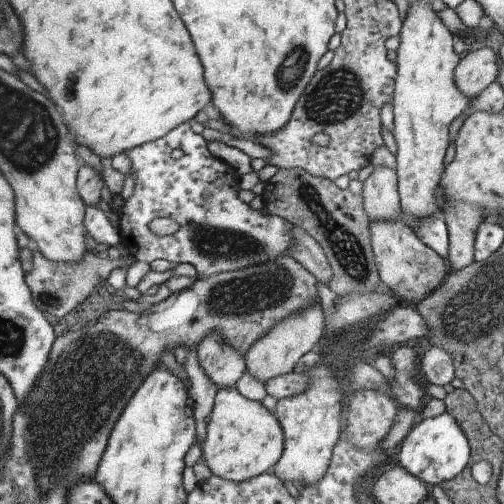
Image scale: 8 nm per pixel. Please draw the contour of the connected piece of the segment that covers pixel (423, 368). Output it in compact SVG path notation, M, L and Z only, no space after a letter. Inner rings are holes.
M431 348L419 358L419 371L424 382L443 387L454 379L451 353Z

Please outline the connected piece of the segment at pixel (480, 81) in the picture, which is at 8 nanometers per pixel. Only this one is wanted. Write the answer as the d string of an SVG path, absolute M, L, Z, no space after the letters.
M483 46L467 52L453 70L453 82L465 97L479 95L491 82L496 81L501 67L497 52Z

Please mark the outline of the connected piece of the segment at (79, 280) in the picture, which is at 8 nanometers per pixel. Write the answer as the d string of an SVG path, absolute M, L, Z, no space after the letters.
M29 244L31 254L33 254L33 268L29 274L25 273L25 284L31 292L33 304L37 310L52 314L55 318L61 318L70 310L73 310L77 304L81 304L83 300L90 296L93 288L101 282L106 280L112 269L124 268L131 266L131 256L118 256L116 259L110 260L108 258L97 258L91 252L85 252L83 258L79 262L49 262L47 258L43 258L37 249Z

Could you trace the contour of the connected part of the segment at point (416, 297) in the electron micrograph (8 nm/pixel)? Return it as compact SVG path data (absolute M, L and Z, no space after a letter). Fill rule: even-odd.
M377 218L375 222L368 220L367 228L378 280L395 294L400 303L417 304L442 284L444 260L423 244L407 225L397 220L387 222Z

